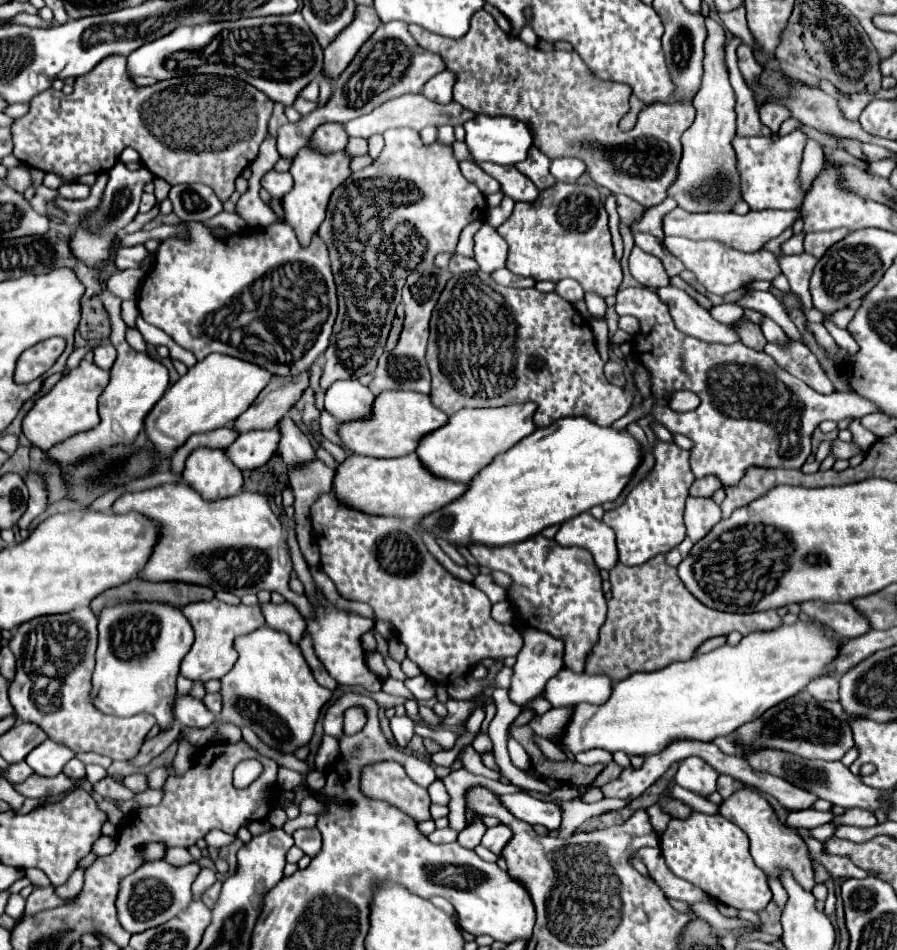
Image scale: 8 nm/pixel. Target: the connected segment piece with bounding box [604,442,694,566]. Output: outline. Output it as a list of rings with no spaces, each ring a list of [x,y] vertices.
[[[658,442],[654,448],[654,458],[656,464],[650,476],[628,494],[620,508],[604,514],[604,524],[616,532],[618,556],[626,566],[638,566],[658,554],[666,554],[686,538],[682,516],[688,488],[694,482],[694,474],[690,470],[690,452],[678,448],[676,444]]]

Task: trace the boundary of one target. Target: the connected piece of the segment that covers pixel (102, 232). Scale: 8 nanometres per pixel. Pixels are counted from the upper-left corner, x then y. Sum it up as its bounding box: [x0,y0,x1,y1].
[68,162,152,270]

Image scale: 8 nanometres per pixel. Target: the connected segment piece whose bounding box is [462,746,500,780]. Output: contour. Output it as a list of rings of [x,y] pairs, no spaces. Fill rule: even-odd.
[[[468,746],[468,748],[462,750],[462,762],[464,762],[466,770],[470,770],[470,772],[474,772],[474,774],[480,774],[480,776],[486,776],[486,778],[492,778],[492,780],[498,780],[498,776],[500,776],[498,772],[486,768],[486,766],[482,764],[482,758],[478,756],[478,752],[476,752],[472,746]]]

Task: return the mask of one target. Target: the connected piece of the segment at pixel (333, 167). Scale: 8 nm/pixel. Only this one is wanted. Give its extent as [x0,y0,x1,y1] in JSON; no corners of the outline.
[282,146,350,244]

